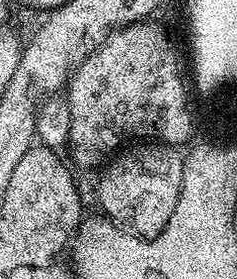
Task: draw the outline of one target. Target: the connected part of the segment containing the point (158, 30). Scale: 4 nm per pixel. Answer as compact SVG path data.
M149 19L139 20L138 23L136 24L128 24L124 28L120 28L111 32L109 36L105 37L105 39L101 41L100 46L94 49L91 55L85 57L85 59L83 59L81 63L79 63L82 65L80 65L78 69L76 69L77 67L73 69L72 75L69 77L69 85L68 85L69 99L70 99L70 106L71 106L71 126L70 126L70 136L69 136L69 141L68 141L68 144L69 144L68 151L70 150L71 157L69 156L69 159L71 161L73 161L72 159L74 159L76 163L83 164L83 166L86 168L96 167L95 169L97 169L99 165L101 165L103 161L105 161L107 157L110 156L108 151L106 151L106 148L110 148L110 144L118 144L118 136L122 136L122 132L146 132L146 136L166 136L166 140L187 140L187 141L189 141L191 137L195 135L196 116L195 116L195 113L193 114L190 113L190 96L188 93L186 93L186 82L188 86L188 80L186 76L185 78L182 77L182 60L180 57L178 57L178 48L176 45L174 45L173 38L170 37L169 34L166 33L165 30L162 29L160 25L150 24L150 23L154 23L154 22L151 22Z

